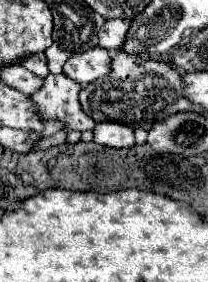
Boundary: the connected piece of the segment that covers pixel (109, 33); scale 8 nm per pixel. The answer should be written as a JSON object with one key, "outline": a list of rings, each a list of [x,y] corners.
{"outline":[[[107,20],[99,32],[99,46],[105,50],[119,50],[119,46],[125,42],[127,30],[129,30],[129,22]]]}

